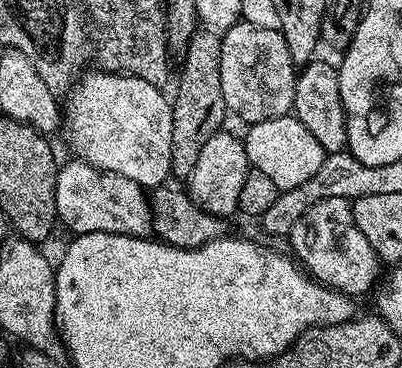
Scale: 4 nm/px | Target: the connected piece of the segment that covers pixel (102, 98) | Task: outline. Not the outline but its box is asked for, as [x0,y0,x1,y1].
[62,69,172,188]

